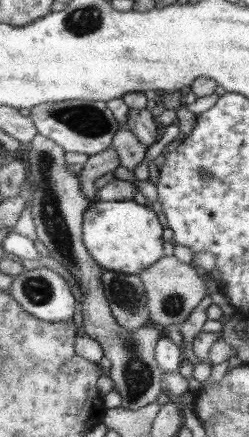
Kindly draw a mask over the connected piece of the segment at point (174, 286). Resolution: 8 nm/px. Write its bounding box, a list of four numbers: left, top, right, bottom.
[138,256,206,327]

